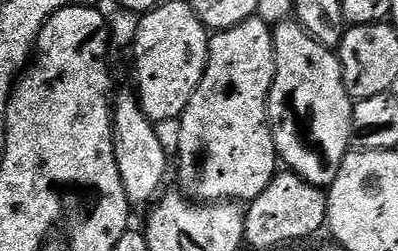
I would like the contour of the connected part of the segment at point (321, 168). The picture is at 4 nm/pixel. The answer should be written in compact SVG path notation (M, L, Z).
M294 20L276 25L275 36L275 79L267 97L267 122L275 141L275 152L280 163L288 171L301 176L309 184L330 188L341 172L343 157L352 149L351 107L353 100L345 88L339 55L332 47L322 46L305 28Z

